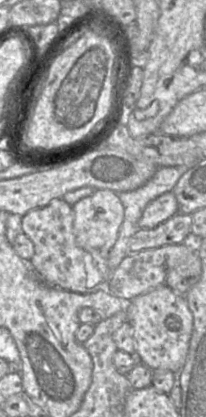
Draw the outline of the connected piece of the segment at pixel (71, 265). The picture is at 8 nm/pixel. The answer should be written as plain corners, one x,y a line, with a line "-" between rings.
62,198
52,199
48,205
33,209
22,216
22,232
34,244
34,255
27,263
44,283
62,290
88,294
106,289
112,273
108,267
107,255
78,245
73,225
72,206

